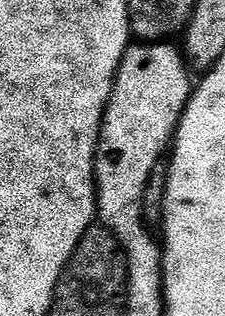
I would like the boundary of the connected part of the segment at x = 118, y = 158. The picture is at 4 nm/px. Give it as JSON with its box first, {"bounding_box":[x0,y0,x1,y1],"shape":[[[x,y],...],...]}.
{"bounding_box":[95,41,193,296],"shape":[[[139,41],[128,47],[119,64],[119,75],[115,78],[115,88],[103,114],[103,127],[99,131],[99,144],[95,150],[97,219],[102,226],[109,228],[113,237],[117,237],[127,257],[127,281],[132,296],[158,296],[163,285],[163,249],[160,240],[151,236],[152,228],[143,217],[143,194],[153,169],[172,146],[179,120],[193,94],[193,82],[187,76],[189,64],[184,52],[180,48],[178,51],[173,44],[171,41]]]}

